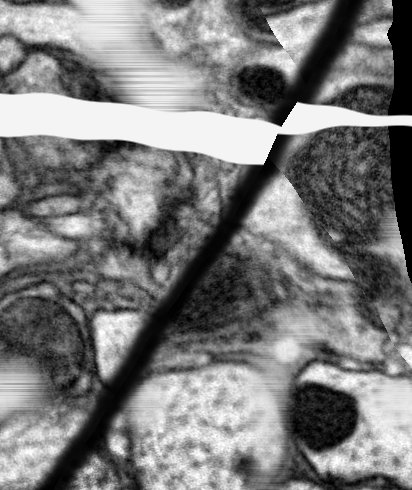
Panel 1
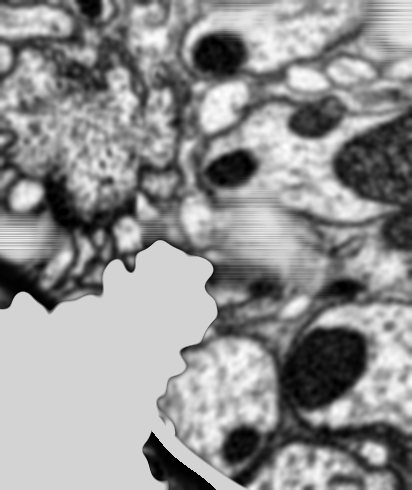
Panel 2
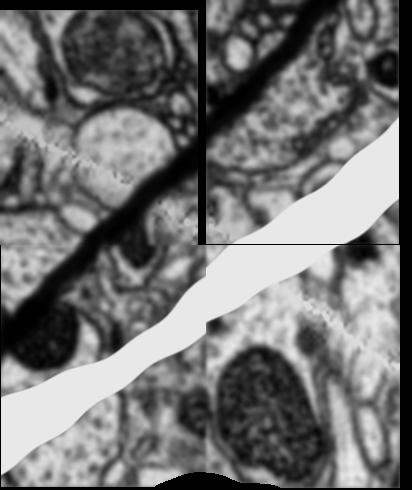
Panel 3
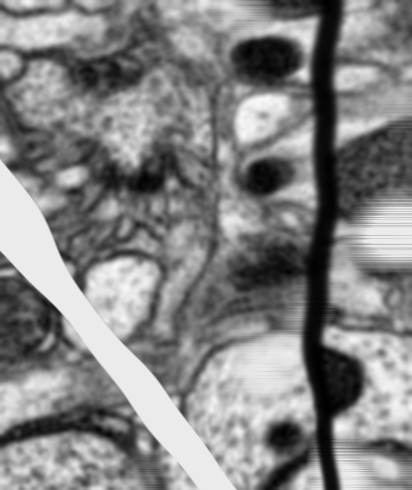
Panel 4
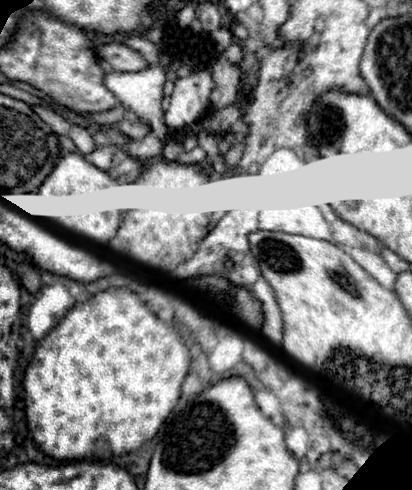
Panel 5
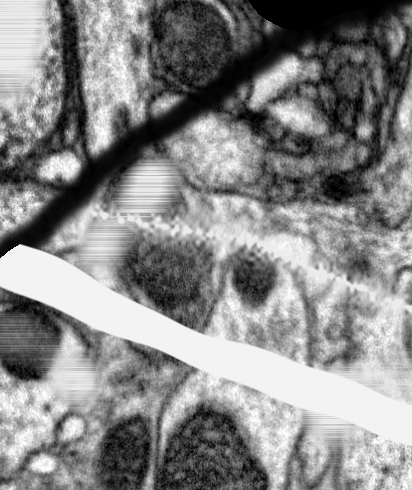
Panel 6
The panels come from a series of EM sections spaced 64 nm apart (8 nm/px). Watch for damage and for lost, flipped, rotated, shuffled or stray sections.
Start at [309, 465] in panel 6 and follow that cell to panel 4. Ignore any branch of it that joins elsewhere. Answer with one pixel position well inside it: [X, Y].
[344, 79]

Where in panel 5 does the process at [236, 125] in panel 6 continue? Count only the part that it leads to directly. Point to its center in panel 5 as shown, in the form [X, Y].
[165, 228]

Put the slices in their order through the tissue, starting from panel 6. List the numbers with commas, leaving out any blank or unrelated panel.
6, 5, 1, 4, 2, 3

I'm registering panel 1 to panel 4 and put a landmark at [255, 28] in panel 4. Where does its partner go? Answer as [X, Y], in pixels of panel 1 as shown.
[247, 56]

